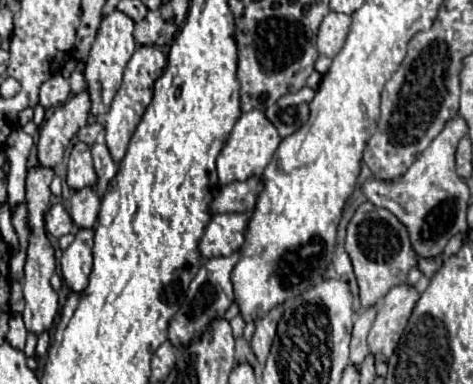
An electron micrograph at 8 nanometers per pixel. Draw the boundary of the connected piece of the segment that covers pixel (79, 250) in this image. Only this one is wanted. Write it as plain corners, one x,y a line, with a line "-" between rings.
78,230
76,240
60,258
62,278
70,292
82,292
88,286
88,276
92,270
92,238
92,230

